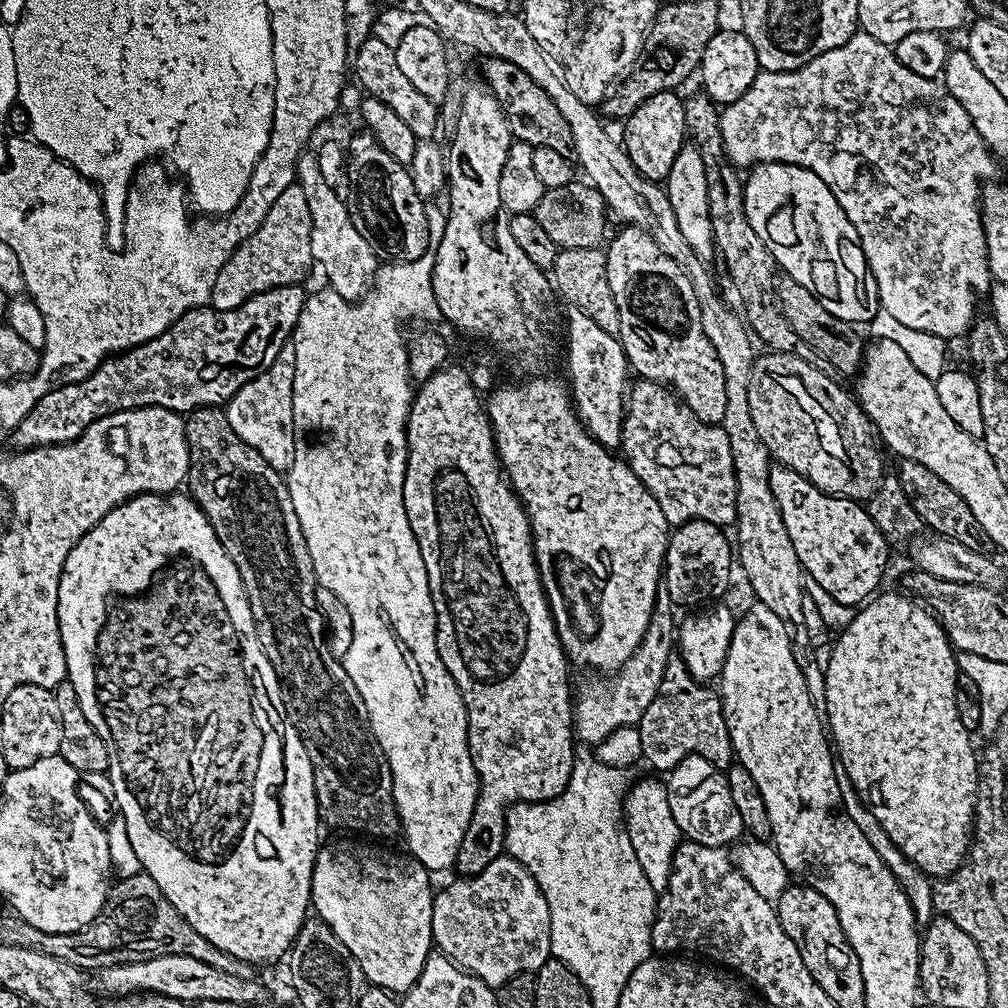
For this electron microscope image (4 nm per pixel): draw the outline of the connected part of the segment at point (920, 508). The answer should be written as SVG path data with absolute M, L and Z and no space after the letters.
M901 459L899 463L900 485L906 494L906 498L910 498L910 506L914 506L921 525L925 529L933 528L936 531L933 533L937 537L962 542L962 546L966 546L975 552L988 554L993 551L992 539L988 537L986 530L982 530L982 522L978 522L978 518L974 518L970 506L966 506L962 494L958 494L958 490L954 490L954 486L942 482L942 478L938 478L938 474L934 474L934 470L922 466L922 462Z

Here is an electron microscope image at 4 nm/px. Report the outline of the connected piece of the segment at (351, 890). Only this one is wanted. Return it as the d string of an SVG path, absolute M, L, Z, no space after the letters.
M336 844L333 848L327 848L327 846L321 847L317 851L316 861L312 867L312 898L310 904L314 909L315 915L328 924L330 930L334 930L334 934L338 934L342 946L346 946L346 950L350 950L350 954L354 954L358 966L362 966L365 981L369 985L383 988L393 994L403 994L412 989L414 982L422 974L422 966L426 962L426 958L434 948L432 943L433 877L430 875L428 869L422 867L417 860L413 860L411 855L403 855L395 856L392 852L379 852L378 849L367 848L364 844Z

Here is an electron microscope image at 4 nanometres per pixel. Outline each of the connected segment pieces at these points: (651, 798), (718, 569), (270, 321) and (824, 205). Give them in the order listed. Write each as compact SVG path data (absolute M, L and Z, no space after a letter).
M663 779L640 780L631 785L624 802L624 824L630 834L630 846L634 846L634 855L646 873L650 886L658 894L668 891L672 855L682 842L682 833L674 814L670 814L668 785Z
M691 520L677 525L669 535L665 556L664 587L673 605L696 608L724 598L734 572L734 548L719 525Z
M283 284L281 288L271 288L265 292L259 292L257 296L252 296L246 302L242 302L242 306L238 306L234 310L226 310L225 312L218 312L211 306L190 309L186 314L182 314L182 318L172 320L171 323L169 323L168 329L165 330L161 336L153 340L147 340L145 344L137 344L134 348L113 355L111 358L105 360L103 364L98 365L82 382L50 389L48 393L32 407L30 414L26 414L24 421L22 421L18 427L11 429L10 436L12 436L13 449L27 450L29 448L46 448L50 444L71 444L72 441L77 440L95 420L101 420L103 416L112 416L115 412L130 412L133 408L168 408L171 412L191 414L198 408L214 408L227 405L229 398L234 394L238 394L238 390L242 390L242 386L246 386L248 382L262 375L274 362L274 358L278 358L282 346L291 341L292 331L296 329L296 323L304 309L306 292L303 292L302 289L303 287L301 287L300 284Z
M758 164L747 173L744 180L744 205L746 218L750 218L750 226L758 233L758 238L766 242L770 254L777 265L786 271L787 279L797 280L806 290L820 297L822 306L834 314L834 318L842 318L847 324L860 326L860 323L871 322L881 315L880 295L876 289L876 279L868 270L866 254L860 245L858 230L846 218L842 206L838 206L838 198L809 168L799 168L793 164Z

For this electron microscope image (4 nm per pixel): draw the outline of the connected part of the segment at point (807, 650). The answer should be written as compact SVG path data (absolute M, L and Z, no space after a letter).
M563 86L549 87L548 93L554 106L558 106L562 118L566 118L570 134L574 134L575 163L584 167L584 172L588 175L585 176L587 183L597 188L605 205L611 211L613 208L624 219L625 225L647 228L660 249L670 258L674 258L674 262L678 262L678 266L682 266L682 270L692 280L694 294L702 310L702 326L706 330L706 338L710 338L710 346L714 346L714 354L718 354L718 362L722 362L722 374L726 374L726 414L722 427L726 430L726 438L730 438L730 454L734 458L734 548L738 553L738 568L739 571L740 568L744 571L744 576L756 595L755 599L782 622L783 628L786 629L786 638L790 638L794 662L798 662L806 678L814 710L822 718L827 717L824 669L819 668L814 662L814 649L810 644L809 635L806 634L805 617L802 614L806 573L800 567L798 554L794 554L794 542L790 542L790 534L786 534L786 522L782 522L782 510L778 510L774 490L770 490L773 459L758 434L758 426L754 426L754 417L750 414L750 374L758 355L757 349L752 349L754 337L747 323L737 313L736 317L724 305L723 298L716 293L716 284L712 281L709 265L689 246L682 230L678 230L678 218L674 218L667 191L657 181L648 180L642 174L638 174L621 141L612 140L611 134L604 129L605 121L593 105L582 102L582 98L578 98L569 88Z

